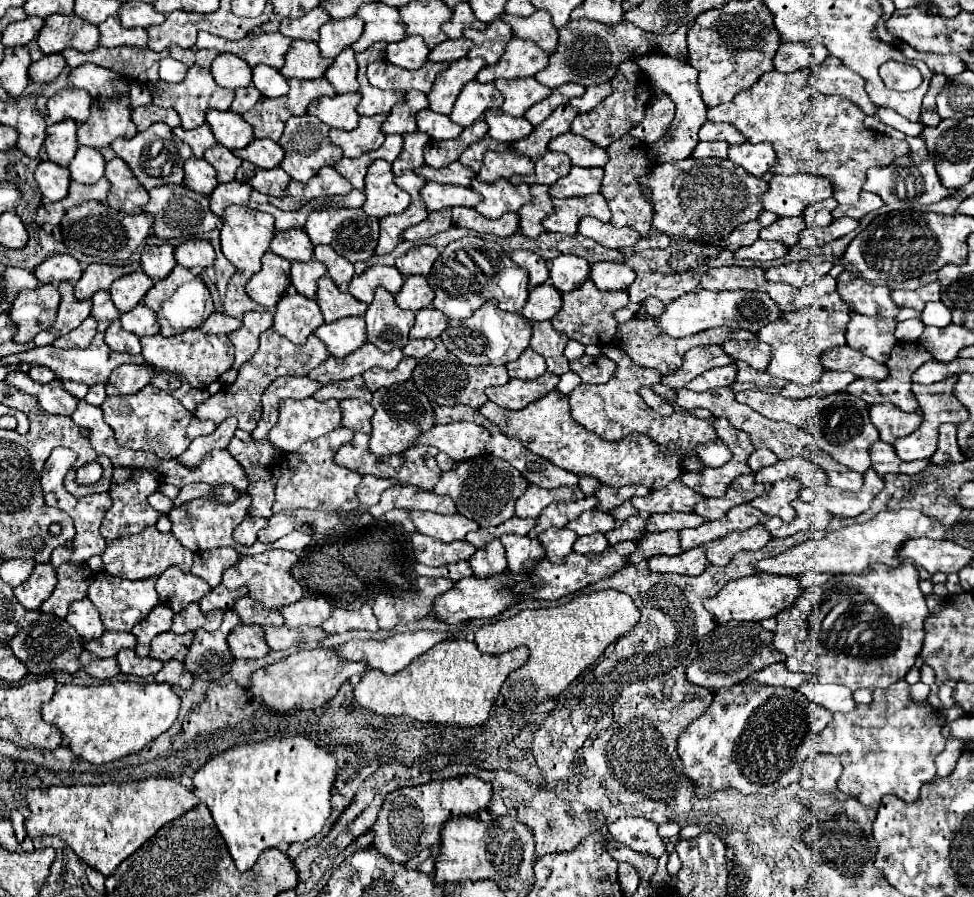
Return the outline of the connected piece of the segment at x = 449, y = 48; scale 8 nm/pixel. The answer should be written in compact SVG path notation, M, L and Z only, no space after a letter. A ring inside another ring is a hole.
M465 37L455 39L455 41L449 39L449 41L445 41L445 43L441 43L441 45L431 49L429 61L447 61L447 63L451 63L451 61L467 57L469 49L471 49L471 41L469 39L465 39Z

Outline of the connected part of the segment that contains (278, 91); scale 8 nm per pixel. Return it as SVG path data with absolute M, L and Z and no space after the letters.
M259 65L253 69L253 85L261 91L263 97L283 97L289 91L283 75L267 65Z

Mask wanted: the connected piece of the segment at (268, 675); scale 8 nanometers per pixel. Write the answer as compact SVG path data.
M311 649L311 651L297 651L285 657L279 663L263 667L253 673L251 677L251 697L255 703L265 705L277 713L289 711L303 711L303 709L319 709L329 699L333 699L339 687L349 681L351 675L361 675L365 671L365 663L353 663L339 659L339 655L331 649Z

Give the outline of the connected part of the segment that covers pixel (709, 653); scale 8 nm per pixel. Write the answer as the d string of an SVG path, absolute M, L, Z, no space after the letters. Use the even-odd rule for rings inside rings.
M729 621L725 625L717 625L711 633L707 633L699 641L699 655L685 671L691 683L715 691L715 689L727 689L737 683L743 683L751 673L761 671L763 667L785 659L787 657L773 647L773 631L763 629L755 621L749 623Z

